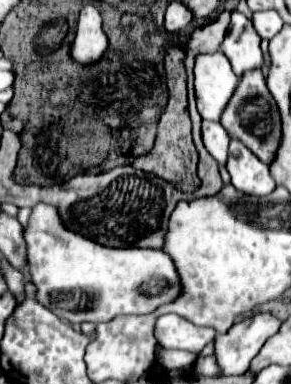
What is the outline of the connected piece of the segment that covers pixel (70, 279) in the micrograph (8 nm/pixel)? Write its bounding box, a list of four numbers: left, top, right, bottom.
[25,203,183,325]

